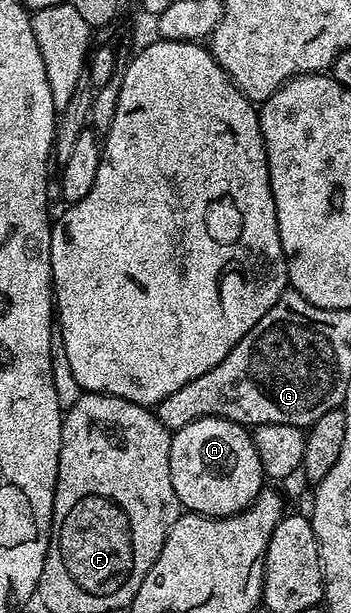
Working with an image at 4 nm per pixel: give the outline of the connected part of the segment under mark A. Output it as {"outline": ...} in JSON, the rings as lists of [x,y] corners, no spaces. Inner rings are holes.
{"outline":[[[202,417],[172,432],[169,479],[173,479],[173,491],[177,491],[180,506],[186,512],[199,513],[203,517],[232,517],[235,513],[249,508],[265,487],[263,464],[248,426],[220,417]]]}

